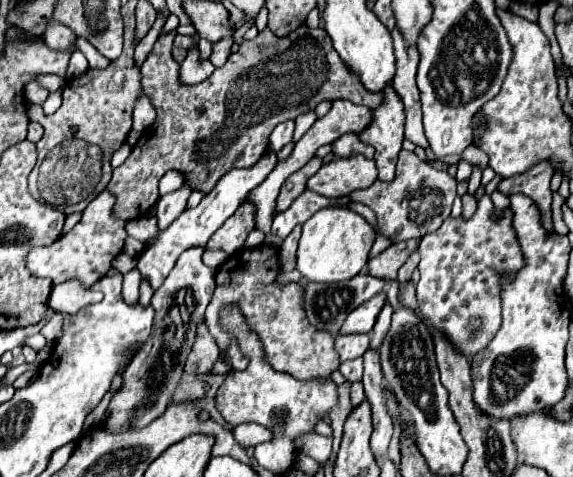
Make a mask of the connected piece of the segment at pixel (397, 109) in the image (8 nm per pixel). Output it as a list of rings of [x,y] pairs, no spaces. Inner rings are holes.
[[[385,89],[385,103],[373,111],[373,125],[359,133],[361,141],[375,147],[375,165],[379,171],[379,181],[393,181],[397,155],[403,145],[405,113],[401,99],[393,89]]]

